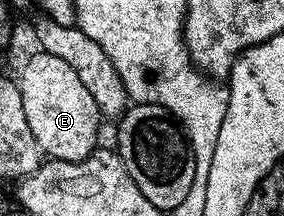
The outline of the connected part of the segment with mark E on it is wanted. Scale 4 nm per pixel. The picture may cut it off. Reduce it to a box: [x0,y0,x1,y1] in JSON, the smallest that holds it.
[17,51,103,161]

